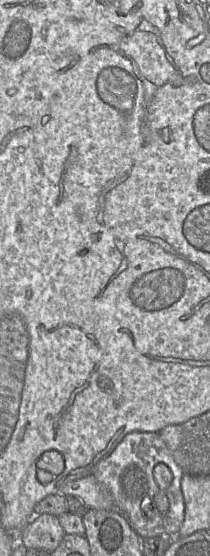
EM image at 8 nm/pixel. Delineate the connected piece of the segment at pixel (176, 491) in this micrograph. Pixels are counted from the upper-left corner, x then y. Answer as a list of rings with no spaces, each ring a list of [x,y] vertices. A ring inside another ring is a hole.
[[[139,431],[128,433],[108,456],[98,462],[92,472],[92,476],[111,493],[116,510],[126,517],[140,538],[177,536],[185,517],[181,490],[183,474],[158,432]],[[159,463],[168,466],[173,475],[171,484],[165,490],[161,490],[153,477],[154,467]],[[160,491],[165,491],[168,498],[169,508],[166,514],[161,514],[154,502],[154,497]]]

